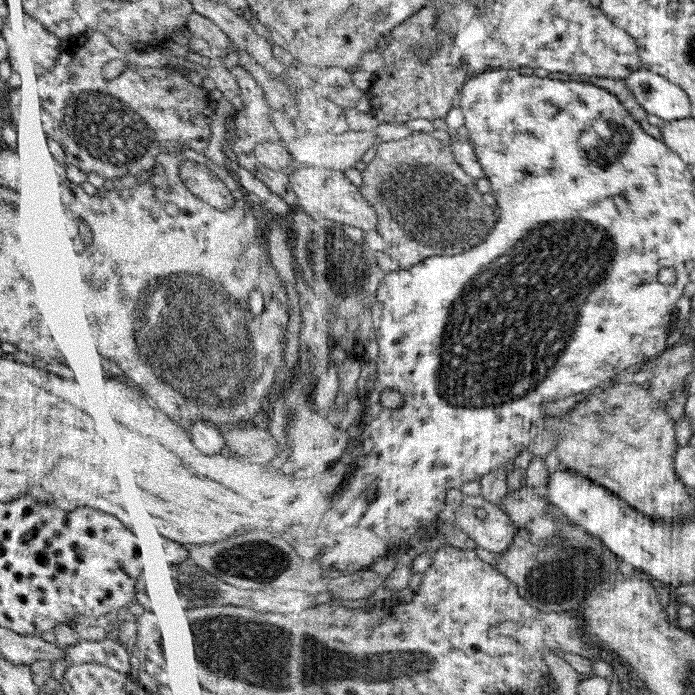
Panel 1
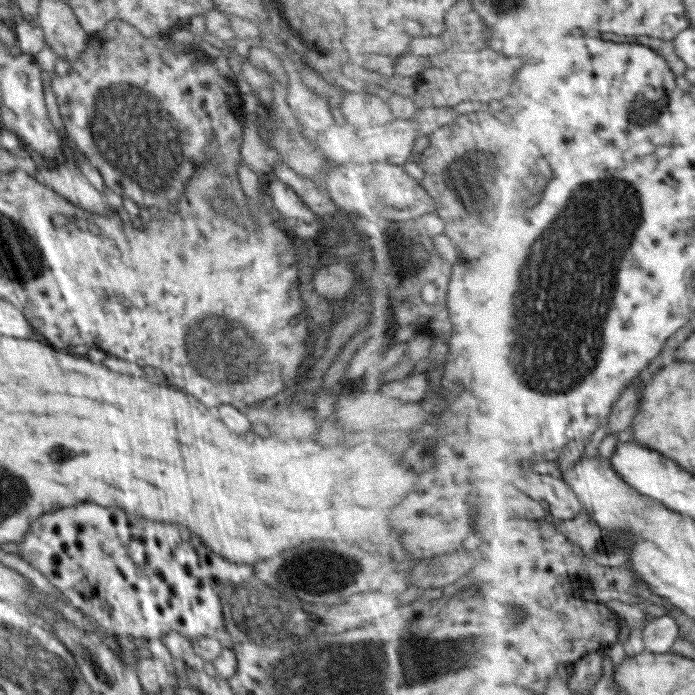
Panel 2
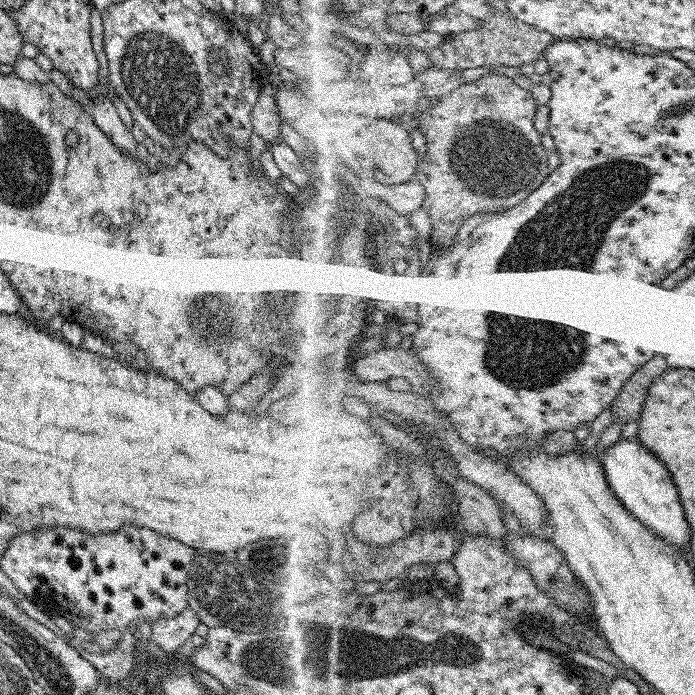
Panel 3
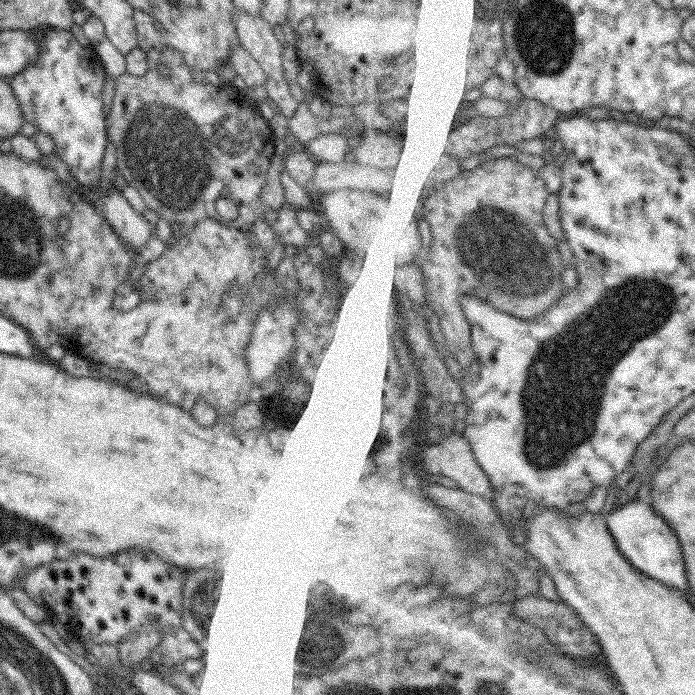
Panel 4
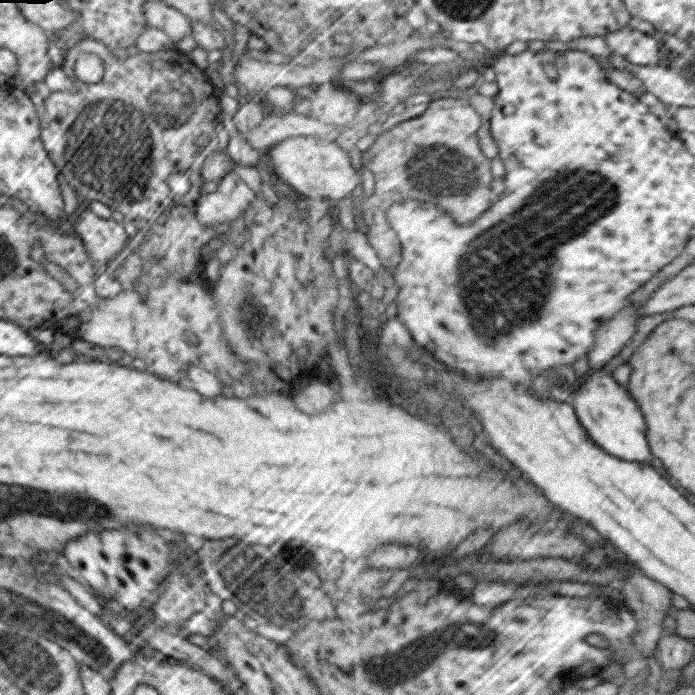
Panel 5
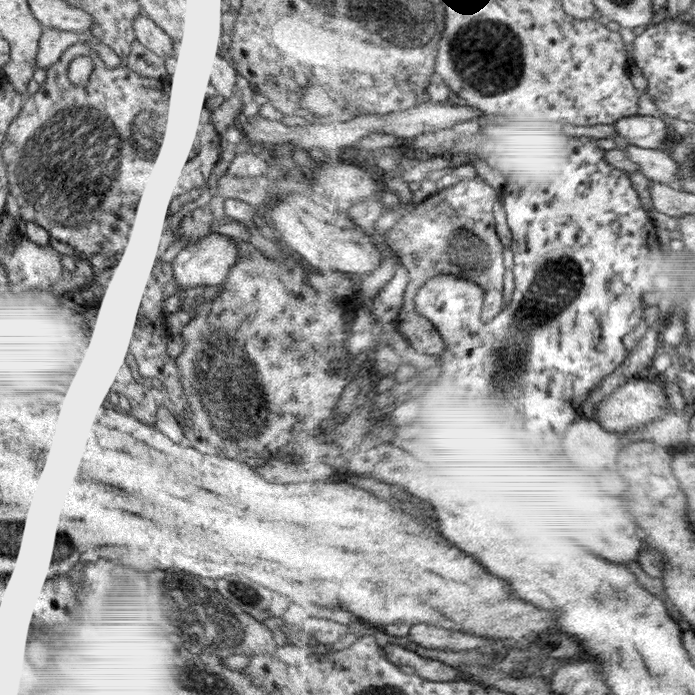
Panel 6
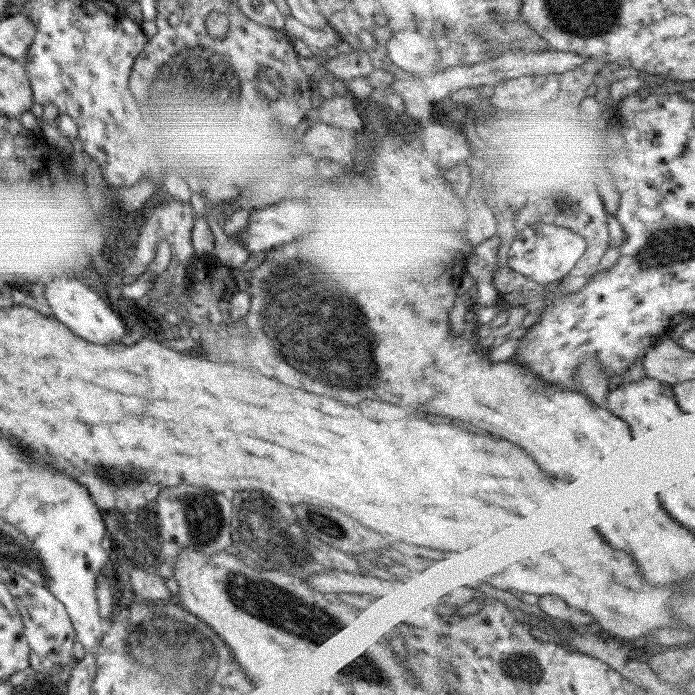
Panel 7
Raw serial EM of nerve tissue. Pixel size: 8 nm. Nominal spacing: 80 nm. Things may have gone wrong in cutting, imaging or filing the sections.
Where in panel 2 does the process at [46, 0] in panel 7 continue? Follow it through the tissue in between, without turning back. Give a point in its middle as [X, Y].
[18, 82]

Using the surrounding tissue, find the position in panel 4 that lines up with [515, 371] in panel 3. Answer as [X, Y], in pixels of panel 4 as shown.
[541, 459]

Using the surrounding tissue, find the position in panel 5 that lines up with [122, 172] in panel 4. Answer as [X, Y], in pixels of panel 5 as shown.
[75, 184]

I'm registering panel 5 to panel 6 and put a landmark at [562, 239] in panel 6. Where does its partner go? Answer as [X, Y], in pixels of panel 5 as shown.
[577, 159]

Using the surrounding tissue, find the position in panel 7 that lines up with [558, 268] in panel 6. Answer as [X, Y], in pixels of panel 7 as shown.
[673, 231]

